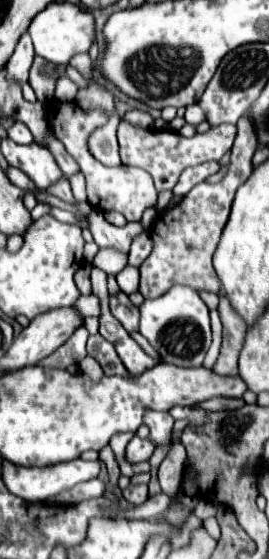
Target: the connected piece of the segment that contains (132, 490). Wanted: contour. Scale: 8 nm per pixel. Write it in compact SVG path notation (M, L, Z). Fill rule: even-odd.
M128 485L124 489L124 499L132 505L142 505L148 499L148 485Z

